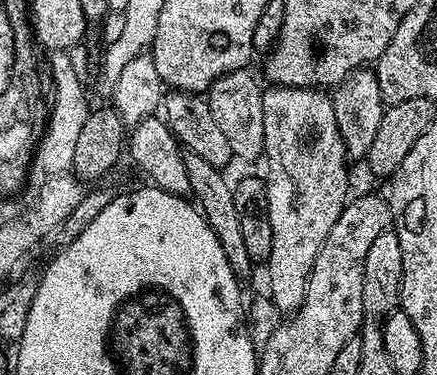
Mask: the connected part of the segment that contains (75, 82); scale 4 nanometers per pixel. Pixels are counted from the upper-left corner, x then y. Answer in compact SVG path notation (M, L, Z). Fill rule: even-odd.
M55 51L53 52L53 54L49 56L49 58L50 58L50 75L52 78L54 78L54 99L52 95L52 102L49 104L48 107L48 118L46 120L46 132L42 134L42 140L38 143L38 150L34 152L33 166L37 168L37 170L39 167L39 169L42 170L44 173L43 176L53 177L55 175L65 175L67 174L67 172L71 170L71 167L73 165L72 157L75 156L76 140L79 139L79 132L83 131L84 121L88 120L88 117L92 112L92 104L90 105L89 101L86 100L86 87L84 84L82 84L82 80L84 80L83 76L81 74L78 74L78 72L76 72L72 67L72 61L70 60L69 54L67 54L67 52L64 51Z

